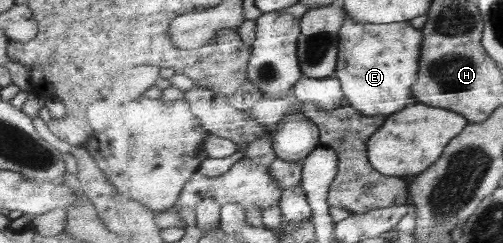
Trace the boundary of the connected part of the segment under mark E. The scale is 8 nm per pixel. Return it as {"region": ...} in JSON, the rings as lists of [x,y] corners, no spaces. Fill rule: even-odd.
{"region":[[[348,17],[341,36],[338,71],[334,75],[342,81],[350,105],[369,116],[387,117],[409,107],[409,101],[413,101],[413,85],[419,79],[421,47],[426,41],[423,31],[411,23],[363,25]]]}

